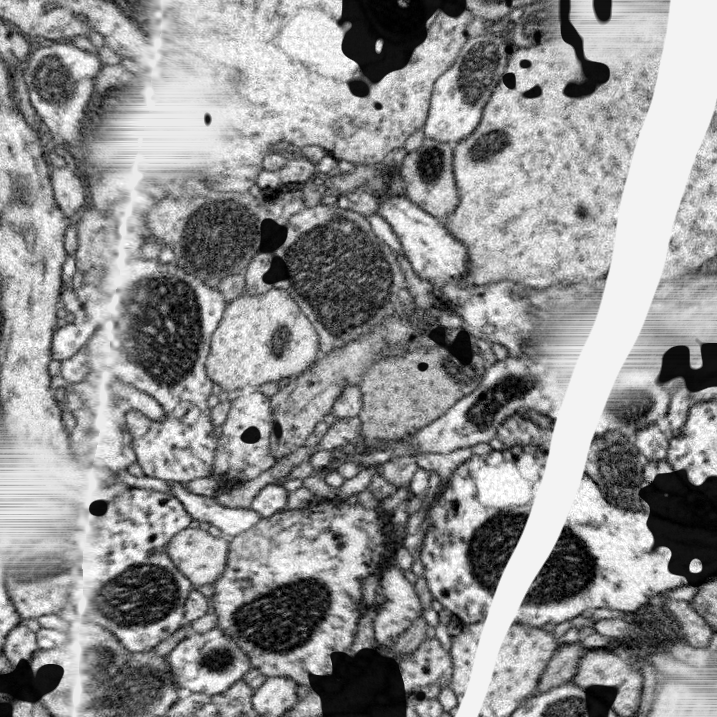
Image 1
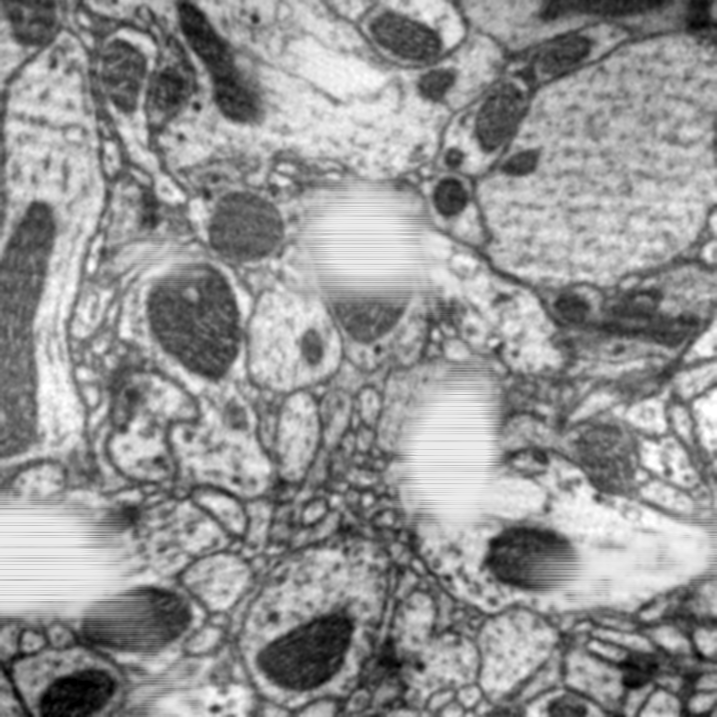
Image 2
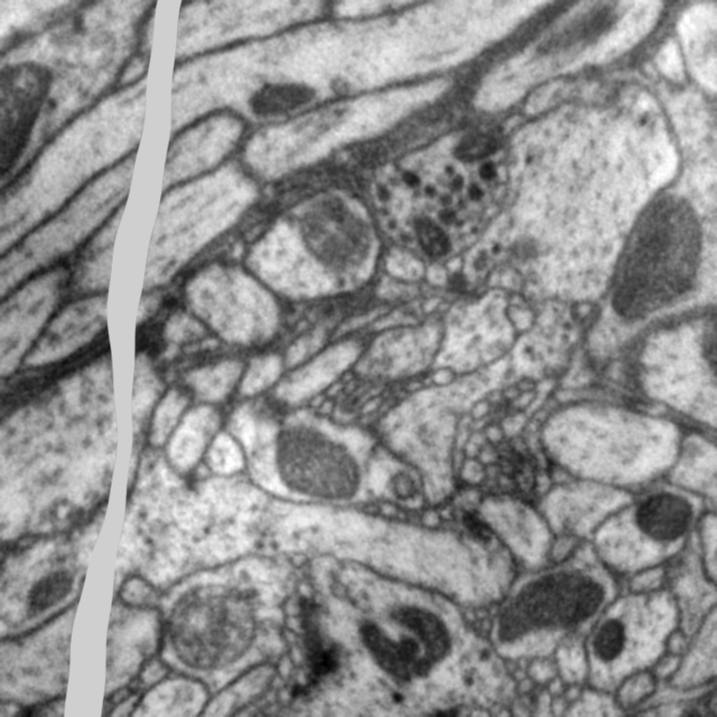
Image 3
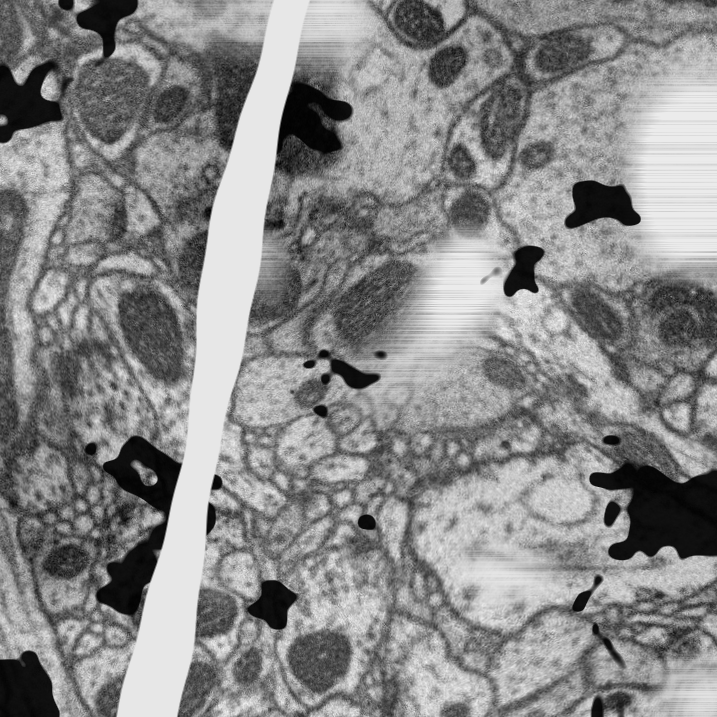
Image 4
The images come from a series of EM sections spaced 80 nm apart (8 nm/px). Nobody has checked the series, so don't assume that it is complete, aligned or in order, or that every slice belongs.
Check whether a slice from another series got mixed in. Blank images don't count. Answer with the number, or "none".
3

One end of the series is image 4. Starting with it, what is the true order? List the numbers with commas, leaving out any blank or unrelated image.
4, 2, 1

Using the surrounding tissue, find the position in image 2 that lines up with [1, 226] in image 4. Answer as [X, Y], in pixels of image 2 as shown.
[36, 242]

